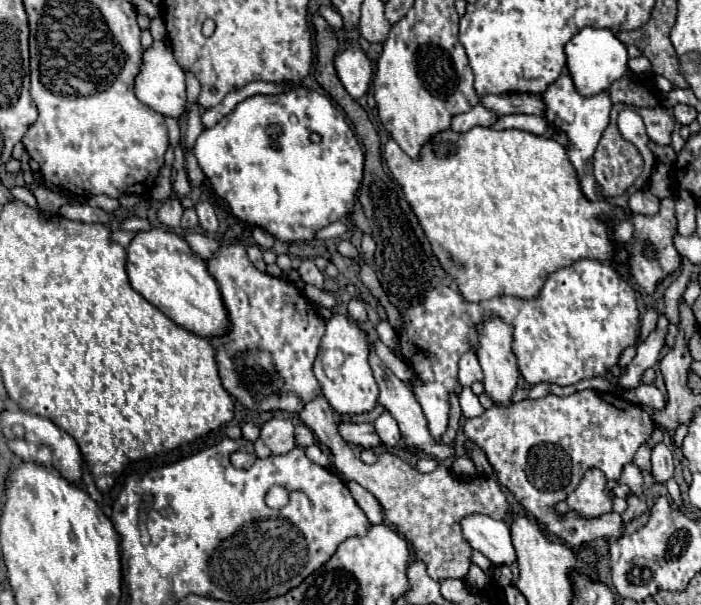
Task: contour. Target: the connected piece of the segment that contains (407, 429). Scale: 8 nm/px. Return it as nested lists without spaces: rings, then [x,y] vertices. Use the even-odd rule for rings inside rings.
[[[373,348],[369,350],[369,366],[371,366],[373,376],[375,376],[375,380],[377,380],[377,386],[379,386],[379,404],[397,420],[399,430],[401,430],[401,436],[405,438],[405,444],[407,444],[409,448],[415,448],[415,450],[419,450],[419,452],[425,452],[425,454],[433,456],[435,460],[453,458],[453,456],[455,456],[455,448],[449,446],[449,444],[441,444],[441,442],[437,442],[437,440],[431,436],[429,428],[427,428],[427,418],[425,418],[419,402],[415,400],[411,388],[409,388],[405,382],[401,382],[401,380],[379,360],[379,356],[375,354]]]

